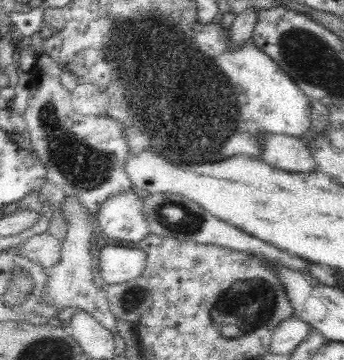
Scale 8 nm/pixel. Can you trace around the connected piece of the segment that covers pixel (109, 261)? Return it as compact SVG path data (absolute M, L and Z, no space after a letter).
M105 246L99 252L99 280L111 284L121 284L144 275L146 255L139 248Z

